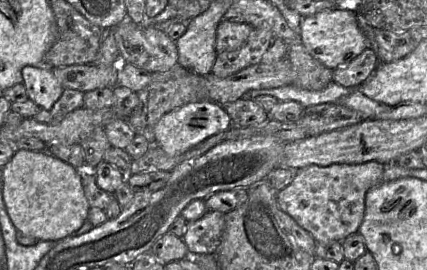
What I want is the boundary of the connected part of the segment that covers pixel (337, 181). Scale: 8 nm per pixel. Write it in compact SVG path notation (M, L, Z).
M376 161L361 164L332 164L326 167L310 165L296 171L293 181L277 192L277 204L299 226L308 231L317 243L343 241L356 234L364 219L366 195L370 189L383 182L385 165Z

